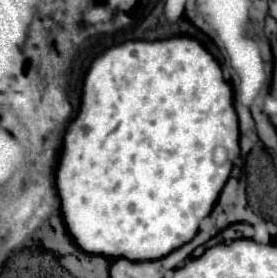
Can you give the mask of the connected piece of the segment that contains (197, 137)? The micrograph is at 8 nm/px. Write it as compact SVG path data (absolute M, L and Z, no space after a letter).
M175 36L167 40L131 40L123 42L119 46L113 46L99 54L85 78L83 86L83 98L81 98L81 110L77 118L69 124L65 142L63 142L63 154L57 168L57 190L61 196L61 210L65 224L73 236L73 240L89 254L103 254L109 258L129 258L133 262L141 260L157 260L167 256L169 252L181 248L199 230L201 220L213 210L213 204L217 202L231 168L239 156L239 120L233 106L233 88L223 78L223 70L215 56L201 46L195 38L189 36Z

